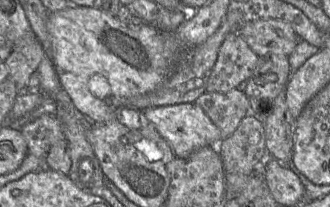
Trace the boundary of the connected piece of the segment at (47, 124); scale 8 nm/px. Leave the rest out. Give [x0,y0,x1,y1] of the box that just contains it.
[21,115,65,157]

